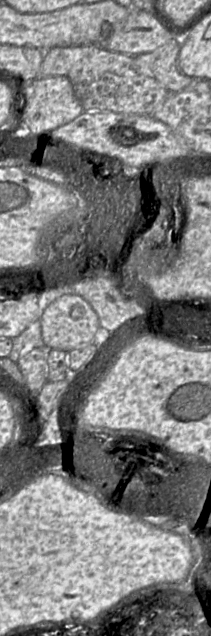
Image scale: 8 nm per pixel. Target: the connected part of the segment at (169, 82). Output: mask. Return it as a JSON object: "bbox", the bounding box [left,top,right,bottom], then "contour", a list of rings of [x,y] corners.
{"bbox":[135,38,194,93],"contour":[[[173,38],[152,52],[135,56],[135,59],[144,74],[153,76],[170,93],[177,93],[194,81],[179,67],[179,52],[180,45]]]}

